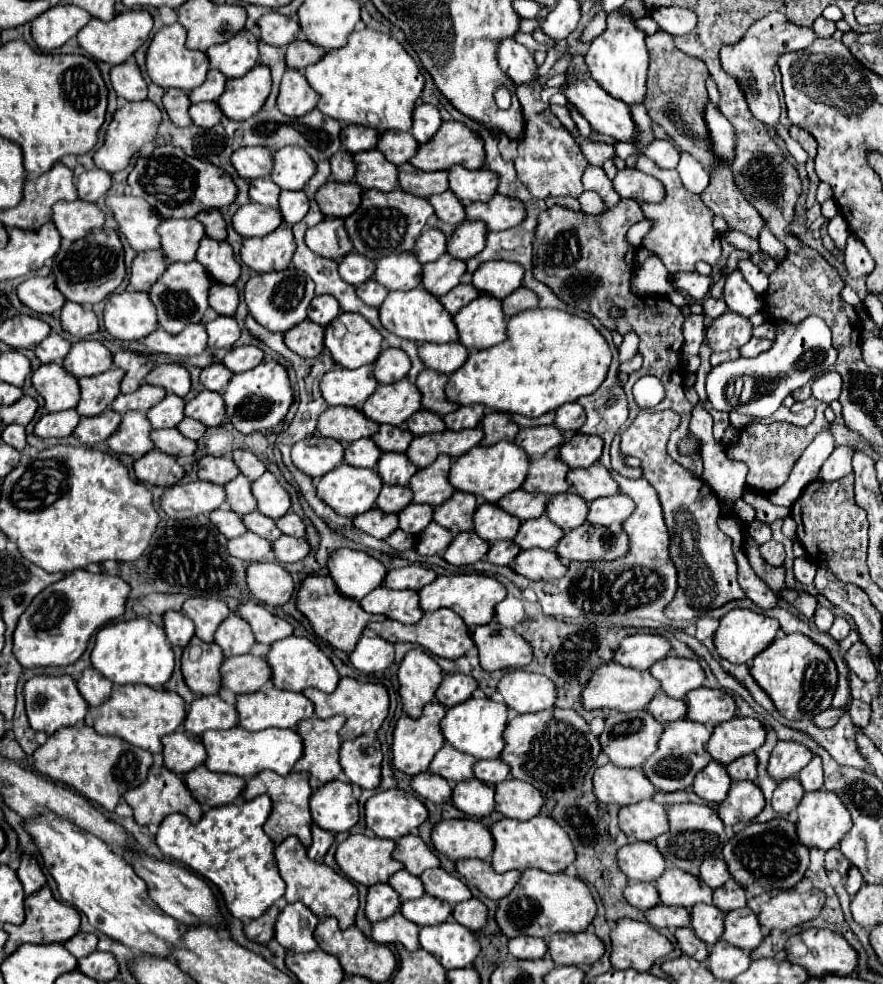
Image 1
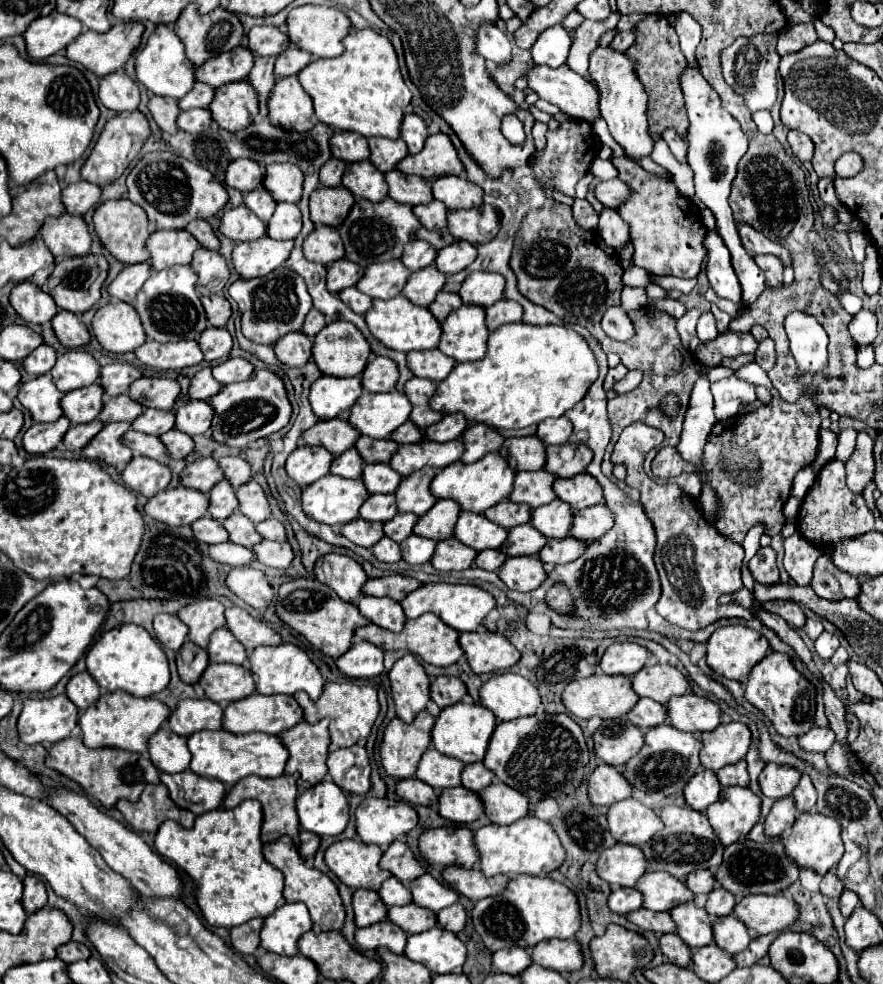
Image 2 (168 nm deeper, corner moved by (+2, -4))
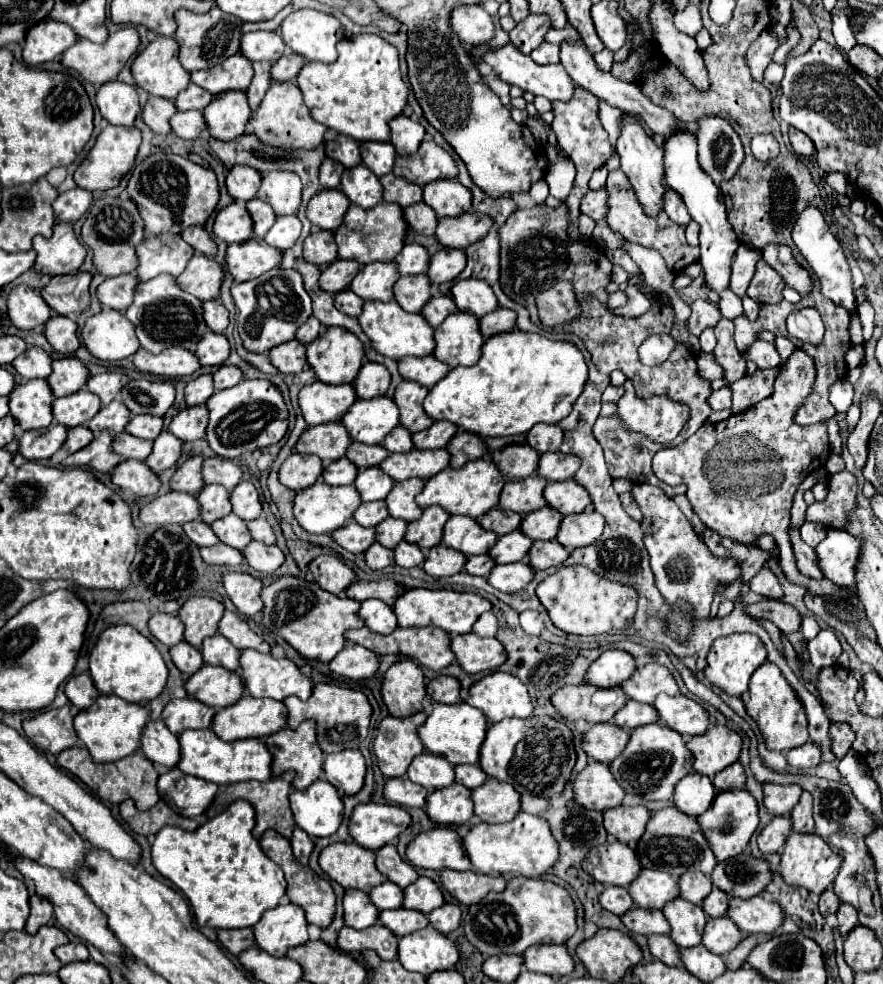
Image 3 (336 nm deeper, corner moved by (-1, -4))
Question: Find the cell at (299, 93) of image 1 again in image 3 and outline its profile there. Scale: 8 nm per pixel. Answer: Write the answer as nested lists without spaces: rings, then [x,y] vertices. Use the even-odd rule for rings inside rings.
[[[272,82],[264,100],[250,116],[250,132],[256,134],[262,144],[276,148],[318,148],[324,140],[326,126],[310,118],[296,82]]]

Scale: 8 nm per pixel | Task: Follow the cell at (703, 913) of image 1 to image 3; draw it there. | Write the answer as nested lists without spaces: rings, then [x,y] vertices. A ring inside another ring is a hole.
[[[676,898],[664,906],[664,918],[670,924],[670,938],[678,948],[698,946],[702,940],[706,914],[698,904],[690,904],[682,898]]]

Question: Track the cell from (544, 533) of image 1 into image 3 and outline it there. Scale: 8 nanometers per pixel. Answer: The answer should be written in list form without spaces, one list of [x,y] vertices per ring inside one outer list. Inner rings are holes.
[[[514,530],[514,532],[498,538],[498,542],[490,548],[488,556],[492,556],[492,560],[496,564],[520,562],[522,558],[526,558],[530,546],[532,546],[532,540],[526,538],[520,530]]]

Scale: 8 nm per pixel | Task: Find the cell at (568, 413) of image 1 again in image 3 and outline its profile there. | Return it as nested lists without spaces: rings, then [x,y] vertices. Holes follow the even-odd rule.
[[[536,424],[528,434],[526,434],[526,442],[540,454],[544,452],[556,452],[562,444],[562,428],[560,426],[552,426],[552,424]]]

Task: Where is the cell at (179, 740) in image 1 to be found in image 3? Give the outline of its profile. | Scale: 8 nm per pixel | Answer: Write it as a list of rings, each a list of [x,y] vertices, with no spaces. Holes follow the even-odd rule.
[[[162,720],[146,722],[140,736],[140,750],[148,760],[152,760],[154,764],[162,764],[166,768],[176,766],[180,758],[178,736],[174,736]]]

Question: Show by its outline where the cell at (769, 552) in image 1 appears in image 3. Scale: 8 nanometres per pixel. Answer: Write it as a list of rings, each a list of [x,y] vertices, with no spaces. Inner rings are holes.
[[[762,568],[758,572],[758,576],[752,578],[750,590],[768,598],[768,600],[782,600],[782,588],[780,588],[776,576],[768,568]]]

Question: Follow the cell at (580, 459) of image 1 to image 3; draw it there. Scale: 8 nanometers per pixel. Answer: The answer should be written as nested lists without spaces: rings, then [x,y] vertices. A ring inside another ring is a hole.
[[[548,452],[548,454],[540,456],[536,474],[546,478],[548,482],[560,482],[560,480],[572,478],[574,472],[578,470],[578,466],[580,466],[580,460],[572,454]]]

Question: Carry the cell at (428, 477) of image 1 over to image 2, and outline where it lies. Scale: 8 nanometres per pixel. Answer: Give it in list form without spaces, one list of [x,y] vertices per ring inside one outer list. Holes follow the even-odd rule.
[[[421,468],[419,472],[405,476],[395,492],[397,510],[423,516],[429,508],[433,508],[433,504],[437,502],[433,492],[429,492],[429,484],[433,482],[433,478],[435,478],[433,468]]]

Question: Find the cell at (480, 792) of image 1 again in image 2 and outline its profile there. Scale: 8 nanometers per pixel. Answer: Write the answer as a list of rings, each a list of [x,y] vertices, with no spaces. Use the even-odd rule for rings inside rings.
[[[463,786],[447,788],[439,794],[439,814],[457,824],[469,824],[483,816],[483,800]]]

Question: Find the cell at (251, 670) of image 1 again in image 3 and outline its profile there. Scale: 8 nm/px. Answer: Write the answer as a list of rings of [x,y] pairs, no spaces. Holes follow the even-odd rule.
[[[204,664],[198,672],[194,672],[186,682],[184,688],[188,696],[212,706],[224,708],[240,700],[244,692],[242,678],[236,672],[228,672],[220,666]]]

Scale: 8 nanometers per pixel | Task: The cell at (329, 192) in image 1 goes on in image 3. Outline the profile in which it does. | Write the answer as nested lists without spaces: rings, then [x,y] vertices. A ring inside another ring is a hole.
[[[322,190],[312,196],[306,208],[308,220],[322,230],[336,230],[350,206],[350,200],[340,190]]]

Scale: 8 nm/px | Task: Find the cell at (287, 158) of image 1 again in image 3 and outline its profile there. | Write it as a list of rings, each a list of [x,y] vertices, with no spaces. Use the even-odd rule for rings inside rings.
[[[274,170],[262,178],[262,186],[258,188],[256,198],[270,202],[276,216],[296,214],[300,208],[300,192],[302,182],[294,172]]]

